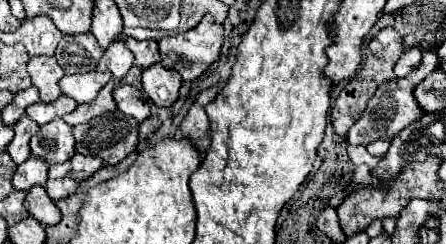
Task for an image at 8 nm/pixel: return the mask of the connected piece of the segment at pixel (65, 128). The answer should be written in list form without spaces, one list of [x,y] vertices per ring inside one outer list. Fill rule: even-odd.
[[[61,117],[43,125],[31,139],[31,153],[49,163],[63,163],[71,159],[75,155],[73,127]]]

